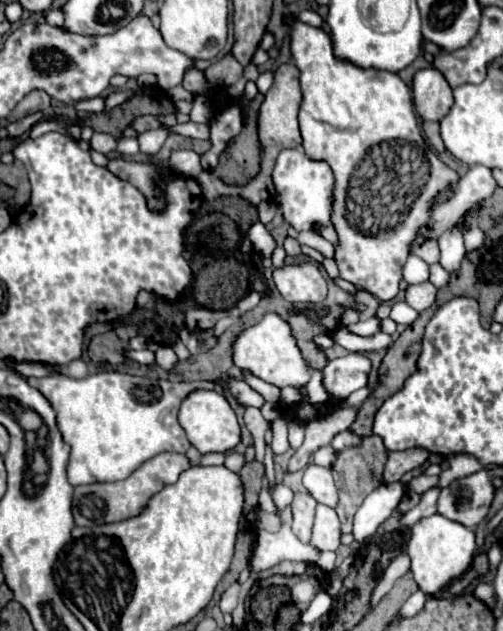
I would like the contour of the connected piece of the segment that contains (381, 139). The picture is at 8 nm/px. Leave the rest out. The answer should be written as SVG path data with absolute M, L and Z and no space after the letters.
M293 21L291 23L291 53L295 59L295 65L301 71L301 91L303 91L303 101L301 101L301 109L299 109L299 129L301 129L301 137L303 137L303 149L307 153L309 159L313 161L325 161L331 169L333 169L333 227L337 231L339 243L335 245L335 263L339 267L339 275L353 283L359 289L365 289L369 293L373 293L379 301L391 301L397 293L399 293L399 281L401 281L401 271L403 265L407 261L407 255L411 251L413 241L419 237L419 229L423 225L429 223L431 219L431 211L437 205L437 197L441 191L445 191L447 187L455 187L459 183L459 173L453 171L449 165L445 165L435 153L433 149L425 143L419 123L417 123L417 115L415 115L415 107L413 107L413 97L409 87L399 79L399 75L395 73L387 73L387 71L377 71L377 69L361 69L357 65L351 65L347 61L339 61L333 55L333 45L331 39L325 31L305 25L301 21Z

